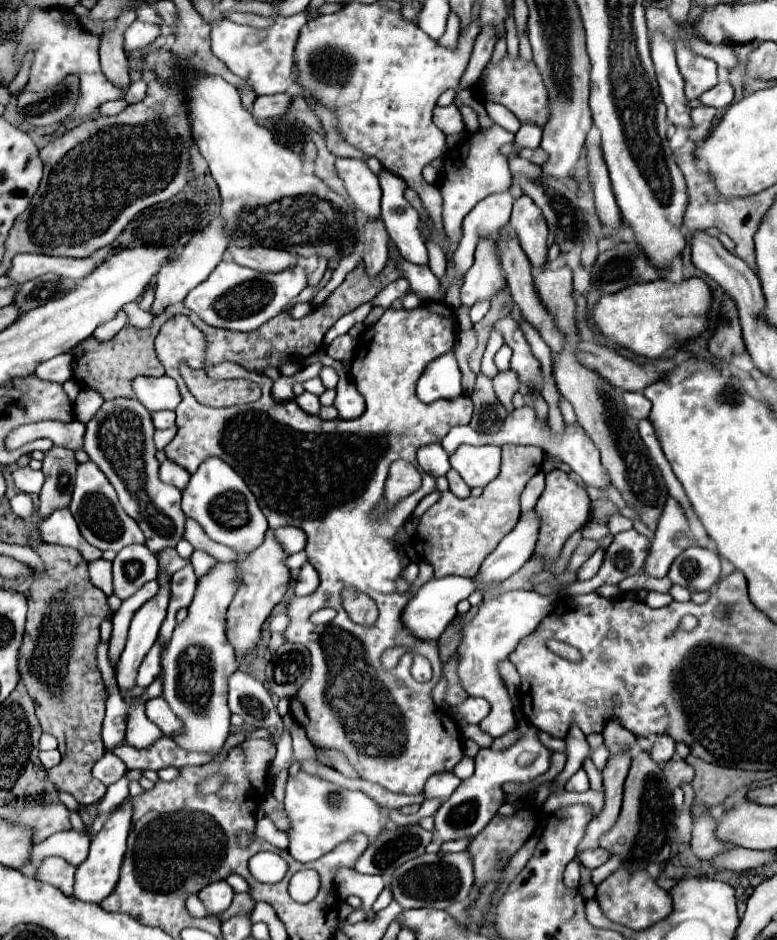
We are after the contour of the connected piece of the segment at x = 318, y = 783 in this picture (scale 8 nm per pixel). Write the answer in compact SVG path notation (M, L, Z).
M298 771L298 775L294 777L288 777L284 809L290 819L288 853L300 863L320 859L322 855L338 847L338 843L346 843L346 839L352 839L352 835L356 833L364 833L370 841L374 841L384 831L382 817L386 815L386 809L378 807L374 799L370 799L362 791L348 791L302 771Z

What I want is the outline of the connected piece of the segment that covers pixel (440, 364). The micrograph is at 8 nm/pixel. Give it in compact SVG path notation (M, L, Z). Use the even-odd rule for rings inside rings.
M446 353L430 363L418 379L418 397L424 403L432 403L436 399L456 399L462 395L460 377L454 353Z

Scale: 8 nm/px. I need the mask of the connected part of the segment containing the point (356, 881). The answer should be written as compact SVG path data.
M340 869L336 875L336 891L340 899L346 899L348 895L356 895L362 899L362 909L366 911L366 920L372 921L375 913L372 911L372 903L384 889L384 879L380 875L362 875L354 869Z

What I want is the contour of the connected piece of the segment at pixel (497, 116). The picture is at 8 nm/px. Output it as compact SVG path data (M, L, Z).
M486 103L486 107L488 107L486 111L488 111L490 119L492 119L496 125L504 127L504 129L510 131L510 133L516 133L516 131L520 129L520 121L516 119L516 115L512 115L510 111L506 111L506 107L496 105L496 103Z

